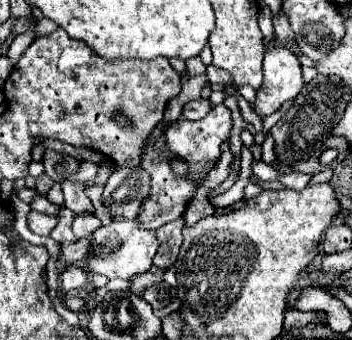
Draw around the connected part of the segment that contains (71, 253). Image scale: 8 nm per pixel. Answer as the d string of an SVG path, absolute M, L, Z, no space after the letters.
M86 238L84 240L78 240L74 244L62 244L62 260L66 264L72 264L72 262L78 262L78 260L86 258L88 246L90 246L90 242Z

